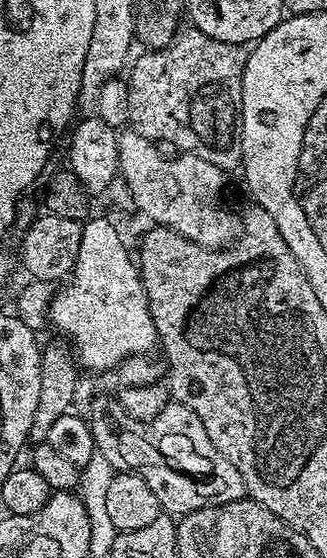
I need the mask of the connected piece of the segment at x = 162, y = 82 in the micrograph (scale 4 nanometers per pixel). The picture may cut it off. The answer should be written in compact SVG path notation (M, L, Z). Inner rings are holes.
M193 29L179 34L167 47L147 50L133 60L128 76L129 126L145 139L171 143L174 149L212 161L230 173L242 161L242 78L247 48L216 41Z

